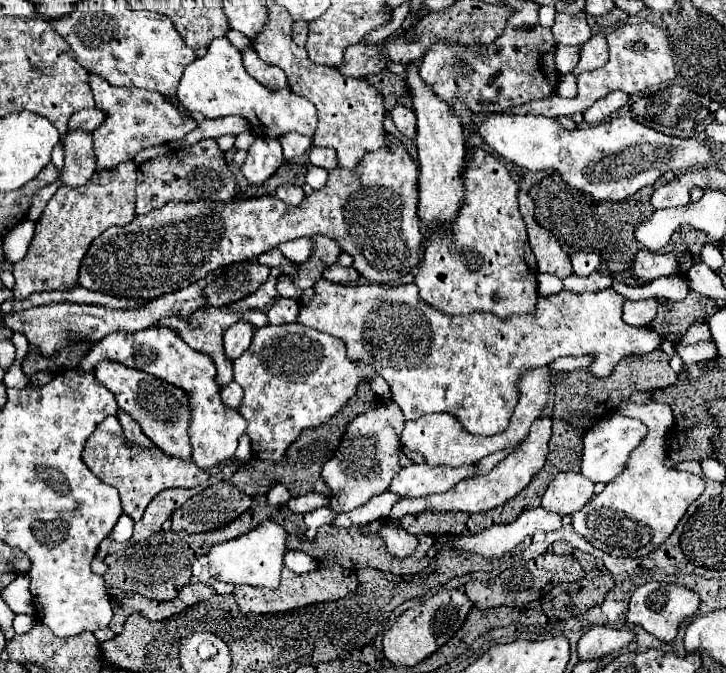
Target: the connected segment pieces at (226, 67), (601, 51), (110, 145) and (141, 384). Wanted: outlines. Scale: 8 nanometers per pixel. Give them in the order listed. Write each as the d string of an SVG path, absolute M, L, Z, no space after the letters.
M217 38L209 44L205 56L197 58L183 72L179 90L179 102L191 112L201 112L205 118L223 118L223 116L241 116L249 122L255 136L281 138L289 132L299 132L307 138L315 136L317 130L317 110L315 106L297 96L289 88L267 88L247 74L241 62L241 52L225 38Z
M595 34L589 38L589 42L579 46L579 64L575 66L573 76L579 76L581 72L587 70L597 70L605 66L607 60L609 60L609 52L607 52L605 34Z
M91 74L89 84L95 96L95 108L107 114L105 122L93 130L97 170L115 168L121 162L133 160L133 156L145 148L167 144L173 142L175 138L183 138L187 132L191 132L197 126L193 118L183 118L179 112L173 110L169 102L163 102L159 94L115 88L99 74Z
M101 362L95 368L95 380L113 392L119 408L127 412L143 430L153 444L169 456L175 456L183 462L193 462L191 458L191 440L189 440L189 422L191 422L191 404L185 390L167 384L147 372L135 368L119 366L117 362Z

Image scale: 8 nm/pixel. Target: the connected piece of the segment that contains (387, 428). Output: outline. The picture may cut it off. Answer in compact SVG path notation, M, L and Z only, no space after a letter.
M383 402L363 414L357 414L353 420L347 422L337 452L321 470L321 478L331 490L329 508L333 512L349 512L367 504L373 496L389 490L393 476L401 470L399 436L403 424L403 412L399 410L399 406L395 406L395 402Z

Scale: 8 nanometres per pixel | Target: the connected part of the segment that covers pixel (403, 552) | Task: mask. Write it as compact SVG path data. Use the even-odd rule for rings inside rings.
M379 518L369 524L363 524L361 532L381 536L387 546L387 552L399 560L409 558L419 546L419 536L409 534L403 526L395 526L389 518Z

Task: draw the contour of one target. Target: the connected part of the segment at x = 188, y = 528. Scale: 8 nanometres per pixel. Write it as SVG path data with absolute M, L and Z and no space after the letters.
M221 480L221 482L205 488L195 498L189 498L179 510L175 510L175 514L171 514L171 530L175 530L175 532L181 532L181 530L183 532L209 532L215 528L223 528L225 524L239 518L249 506L251 506L251 496L239 492L229 482Z

